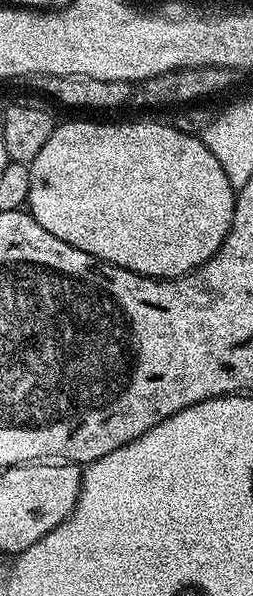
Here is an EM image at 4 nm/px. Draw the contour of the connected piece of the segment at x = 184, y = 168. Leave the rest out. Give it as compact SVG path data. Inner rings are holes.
M63 122L56 125L53 136L45 140L41 152L29 163L29 196L26 209L45 228L45 232L53 232L57 240L65 240L65 244L73 244L73 248L81 248L81 252L89 252L89 256L97 256L106 262L117 264L129 272L143 274L147 278L180 278L183 274L205 264L221 248L227 238L229 228L233 224L235 211L236 187L229 184L229 176L221 164L217 164L217 156L209 152L206 141L202 137L187 134L178 125L166 126L163 122Z

